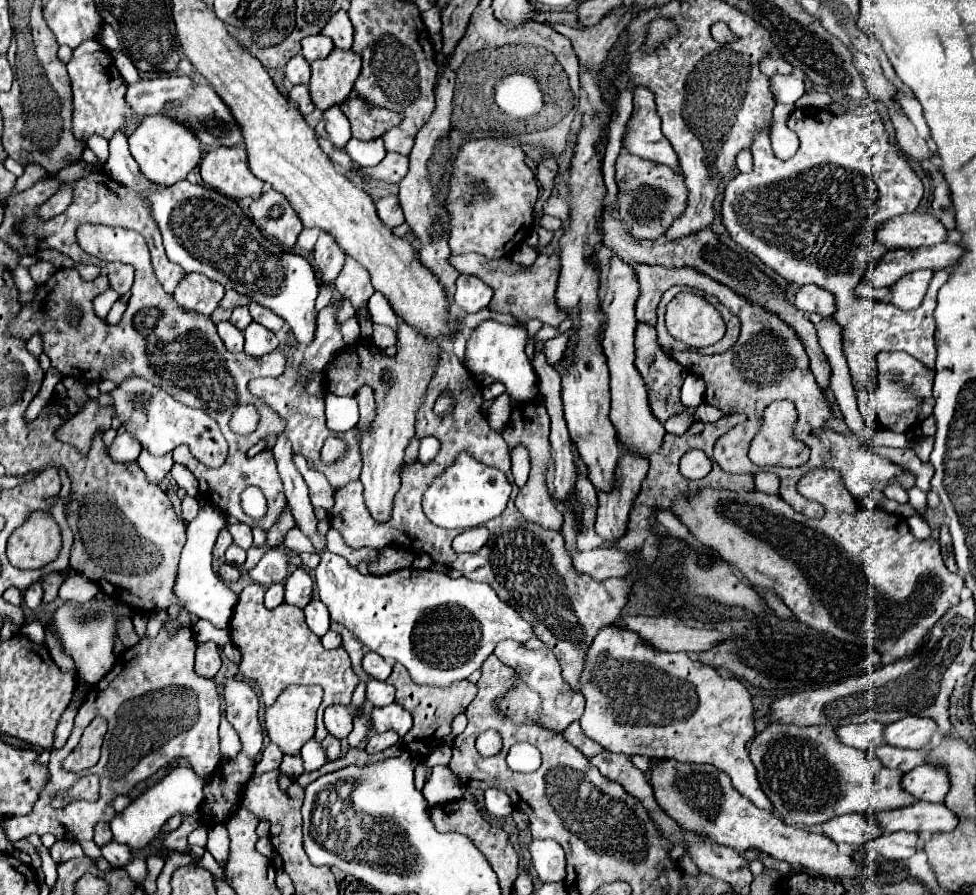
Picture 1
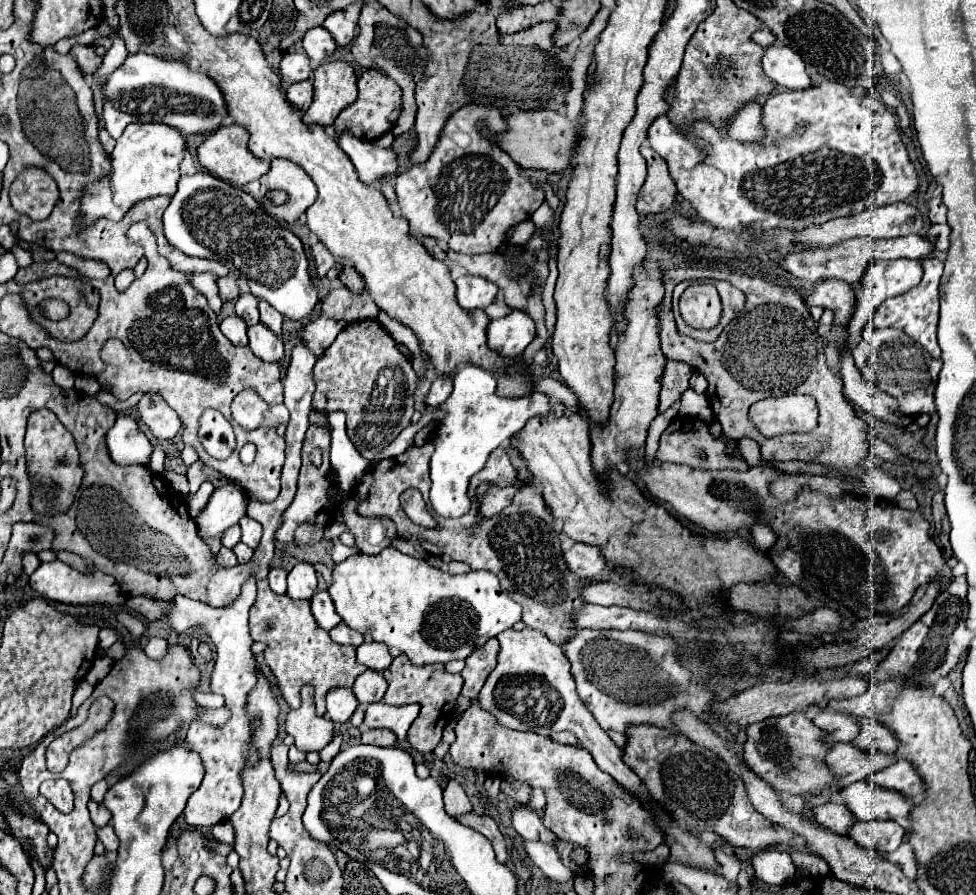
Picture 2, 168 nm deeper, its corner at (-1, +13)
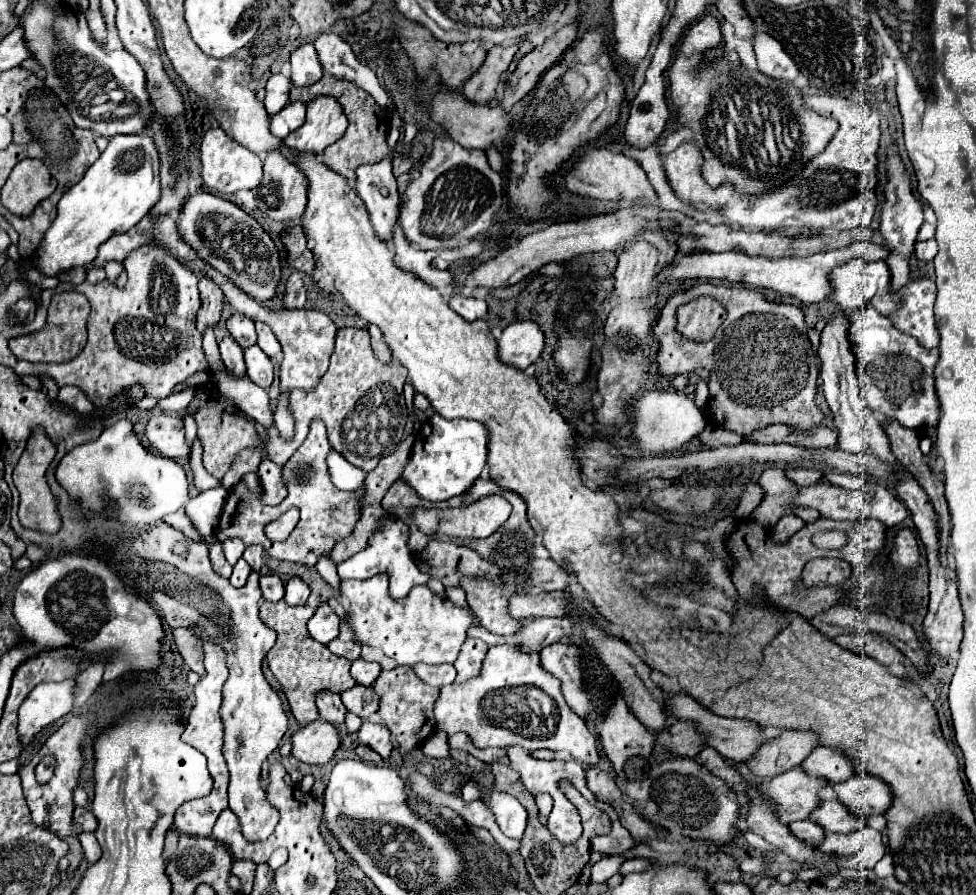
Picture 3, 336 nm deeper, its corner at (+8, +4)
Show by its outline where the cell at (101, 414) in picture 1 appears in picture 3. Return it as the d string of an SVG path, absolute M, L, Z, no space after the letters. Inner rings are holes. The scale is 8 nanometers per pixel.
M36 429L36 433L32 433L32 437L28 439L28 445L12 475L14 485L20 493L20 509L18 509L20 523L28 529L48 533L48 535L58 533L62 527L62 517L58 513L58 497L52 493L52 489L46 481L46 471L48 471L50 463L54 461L54 455L56 455L54 441L50 437L44 437L44 433L40 433L40 429Z

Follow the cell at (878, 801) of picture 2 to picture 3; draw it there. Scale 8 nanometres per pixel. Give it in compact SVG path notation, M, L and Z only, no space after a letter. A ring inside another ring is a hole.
M824 801L810 815L810 819L816 821L818 825L822 825L830 833L852 833L852 831L860 829L864 823L862 817L852 817L852 813L848 813L848 809L844 809L844 805L840 805L840 801Z

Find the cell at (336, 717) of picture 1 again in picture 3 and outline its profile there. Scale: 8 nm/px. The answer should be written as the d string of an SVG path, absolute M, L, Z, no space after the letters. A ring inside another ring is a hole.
M322 691L316 697L316 705L320 711L320 717L336 727L342 727L344 719L346 719L346 709L340 701L338 693L330 693L330 691Z

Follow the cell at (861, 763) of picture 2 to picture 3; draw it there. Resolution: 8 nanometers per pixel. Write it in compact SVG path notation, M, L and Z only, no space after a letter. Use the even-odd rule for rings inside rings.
M800 767L792 771L780 773L770 781L764 781L758 789L776 801L778 815L784 823L808 819L808 813L820 805L820 789L826 787L828 781L820 781L820 777L808 777Z

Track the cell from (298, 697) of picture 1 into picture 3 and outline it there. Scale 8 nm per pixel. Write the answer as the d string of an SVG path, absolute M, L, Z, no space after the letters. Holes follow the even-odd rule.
M318 719L292 733L292 755L302 763L326 765L338 747L336 727Z

